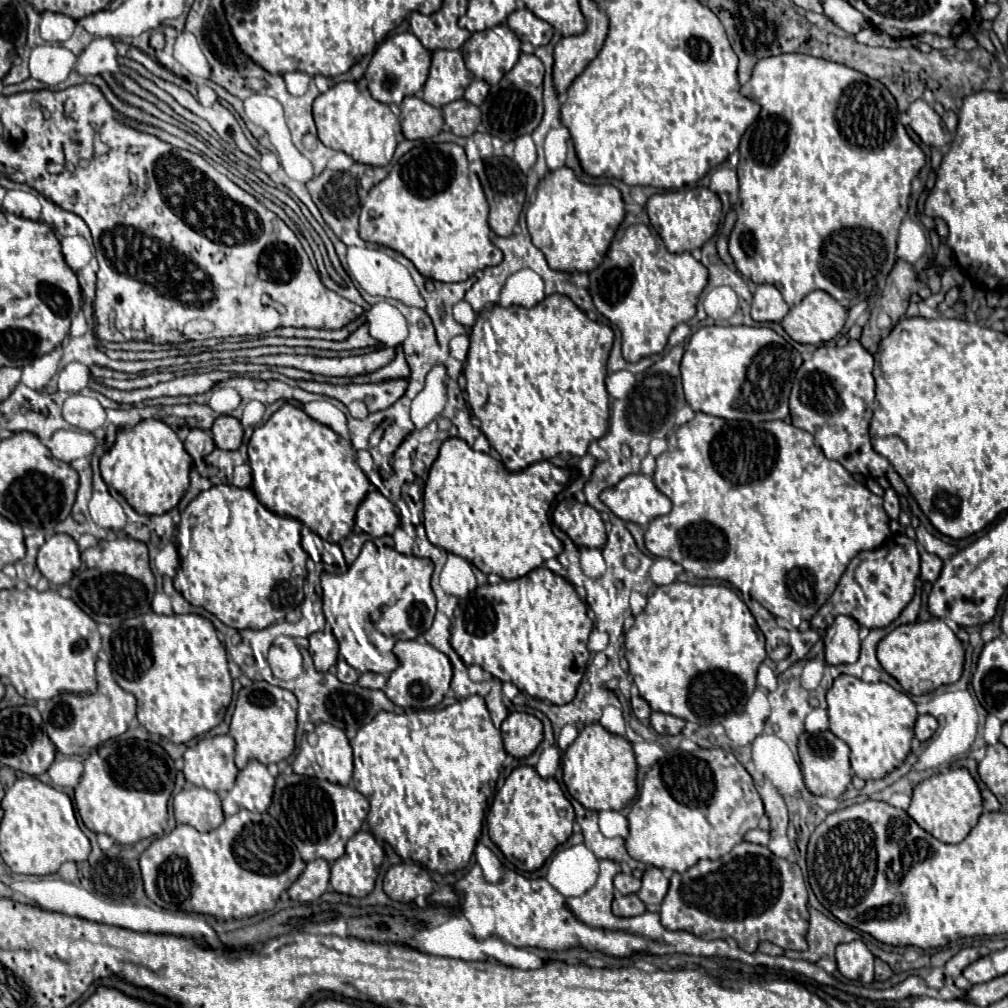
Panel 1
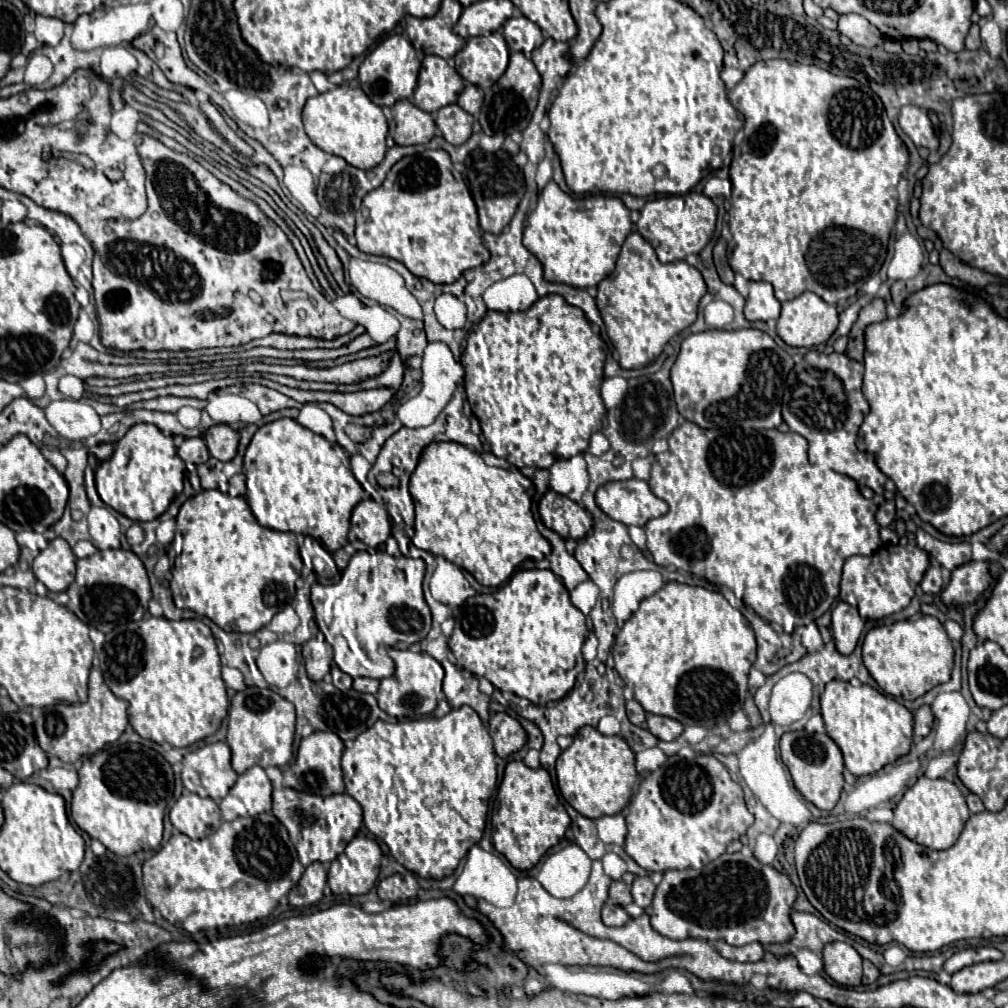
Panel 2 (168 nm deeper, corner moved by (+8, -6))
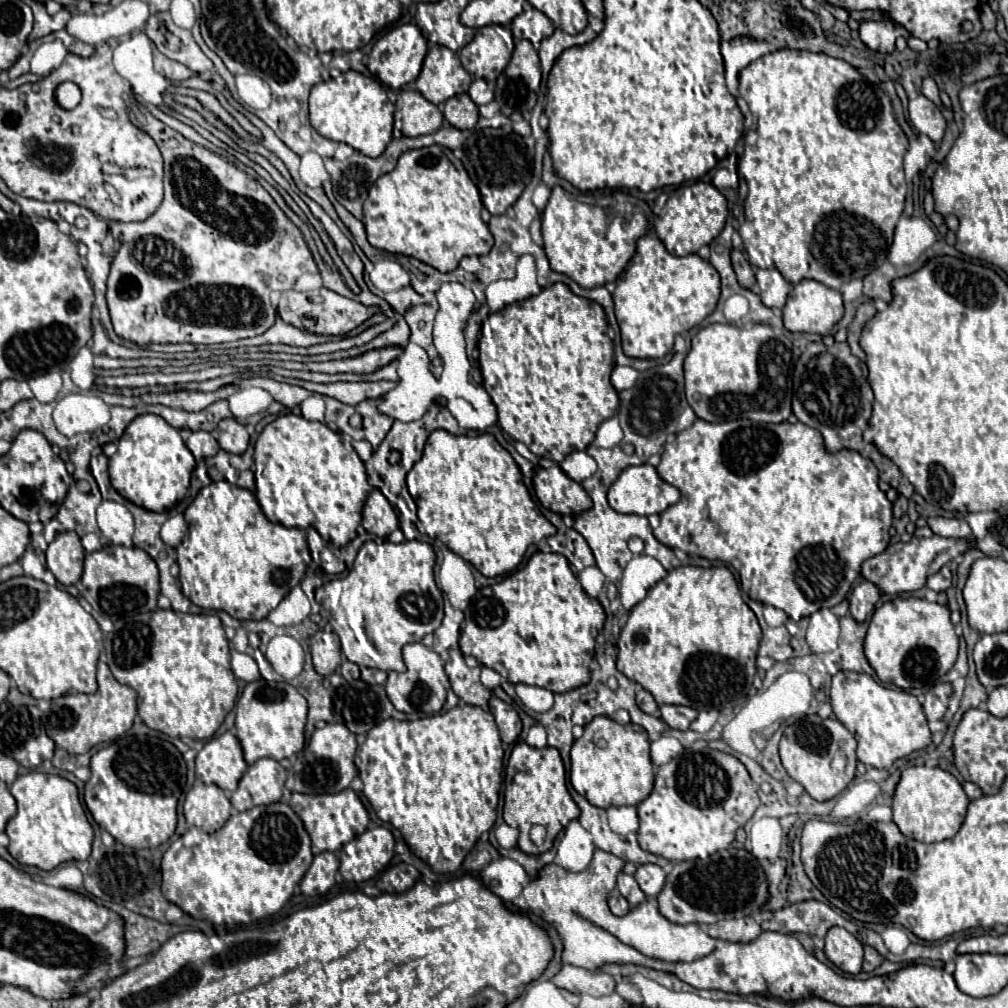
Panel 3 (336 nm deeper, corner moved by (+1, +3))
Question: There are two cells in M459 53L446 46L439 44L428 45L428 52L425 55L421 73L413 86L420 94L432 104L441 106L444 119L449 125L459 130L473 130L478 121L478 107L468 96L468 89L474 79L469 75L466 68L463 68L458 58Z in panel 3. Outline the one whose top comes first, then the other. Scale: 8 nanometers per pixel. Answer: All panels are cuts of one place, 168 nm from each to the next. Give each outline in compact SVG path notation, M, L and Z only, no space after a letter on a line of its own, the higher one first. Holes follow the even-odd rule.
M428 45L421 73L413 86L432 104L441 106L455 95L468 93L474 77L463 68L458 55L446 46Z
M468 93L458 94L441 105L444 119L459 130L473 130L478 121L478 107Z

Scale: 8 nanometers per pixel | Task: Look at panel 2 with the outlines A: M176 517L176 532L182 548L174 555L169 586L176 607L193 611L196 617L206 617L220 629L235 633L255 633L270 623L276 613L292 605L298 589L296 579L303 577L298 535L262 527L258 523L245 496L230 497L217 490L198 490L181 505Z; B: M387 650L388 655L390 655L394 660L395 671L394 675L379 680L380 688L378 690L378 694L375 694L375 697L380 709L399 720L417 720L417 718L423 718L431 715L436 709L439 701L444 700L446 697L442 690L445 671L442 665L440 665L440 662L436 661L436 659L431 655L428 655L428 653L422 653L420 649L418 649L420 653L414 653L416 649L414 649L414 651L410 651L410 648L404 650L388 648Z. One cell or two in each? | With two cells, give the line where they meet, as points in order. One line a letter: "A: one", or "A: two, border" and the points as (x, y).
A: one
B: one

